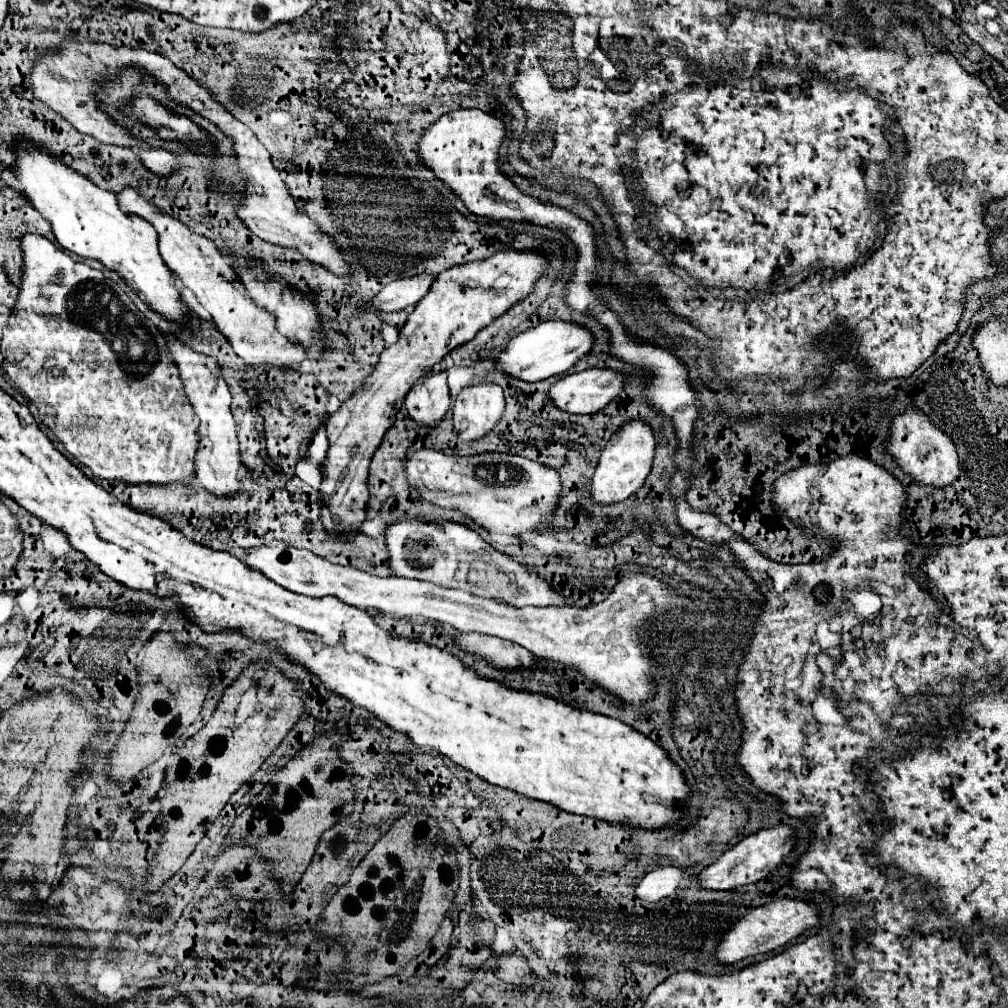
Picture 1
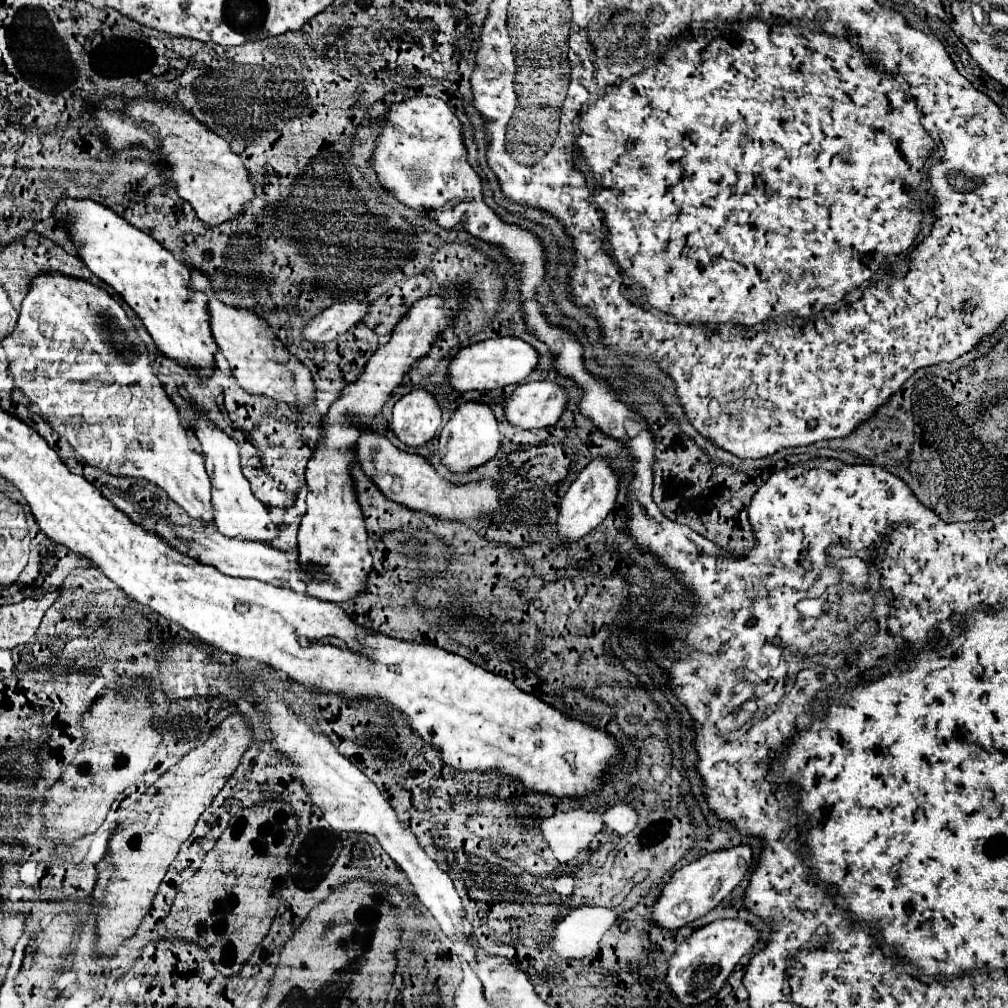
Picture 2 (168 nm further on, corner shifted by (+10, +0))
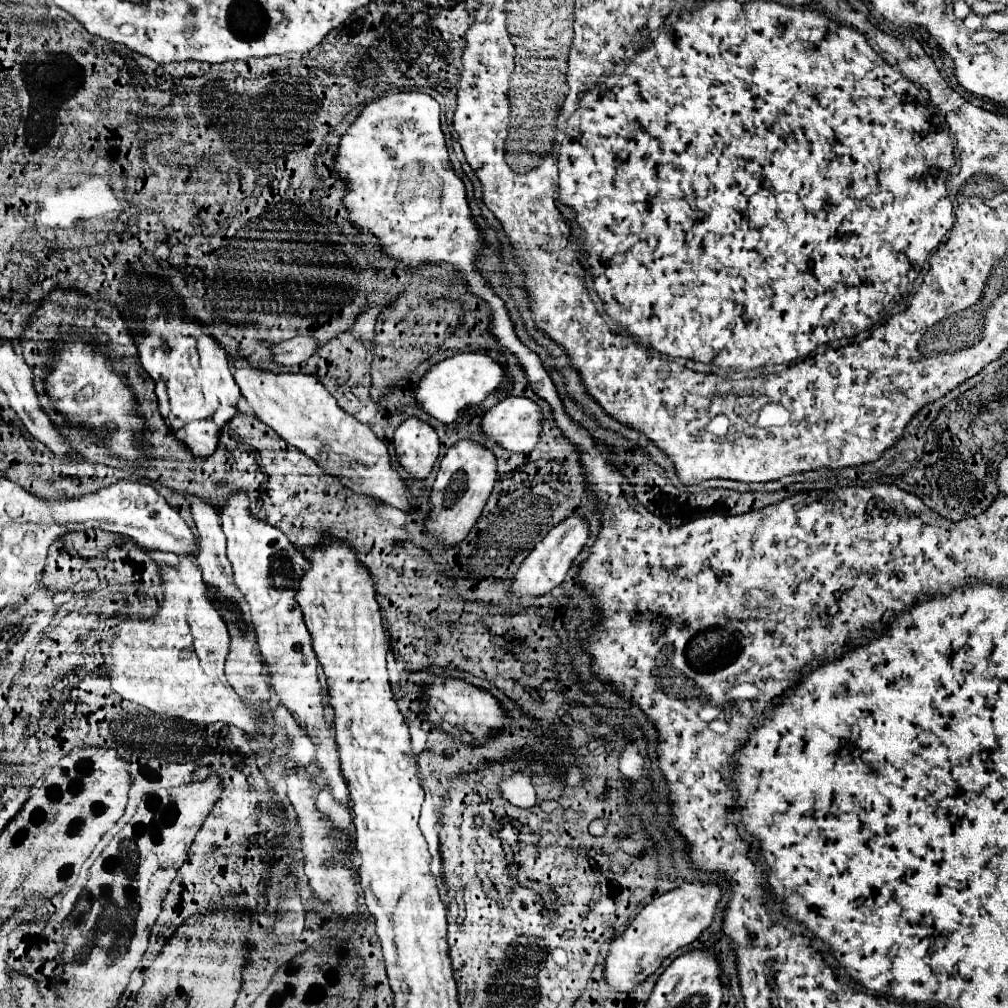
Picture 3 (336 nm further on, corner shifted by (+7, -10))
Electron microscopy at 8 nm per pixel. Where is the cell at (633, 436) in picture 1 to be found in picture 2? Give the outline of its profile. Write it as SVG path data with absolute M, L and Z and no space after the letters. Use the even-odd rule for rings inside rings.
M592 460L572 482L568 492L564 494L560 502L560 512L556 520L556 536L562 544L568 542L578 542L584 538L590 530L594 530L614 508L616 504L616 494L618 494L618 478L608 466L606 460Z

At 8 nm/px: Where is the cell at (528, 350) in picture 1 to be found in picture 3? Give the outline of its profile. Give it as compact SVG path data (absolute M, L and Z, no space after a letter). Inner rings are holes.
M469 352L469 354L455 354L439 364L435 364L425 378L419 382L415 390L415 398L425 412L439 418L441 422L449 424L457 420L457 414L473 404L481 404L489 394L493 394L503 382L507 380L507 370L503 364L495 362L487 354Z

